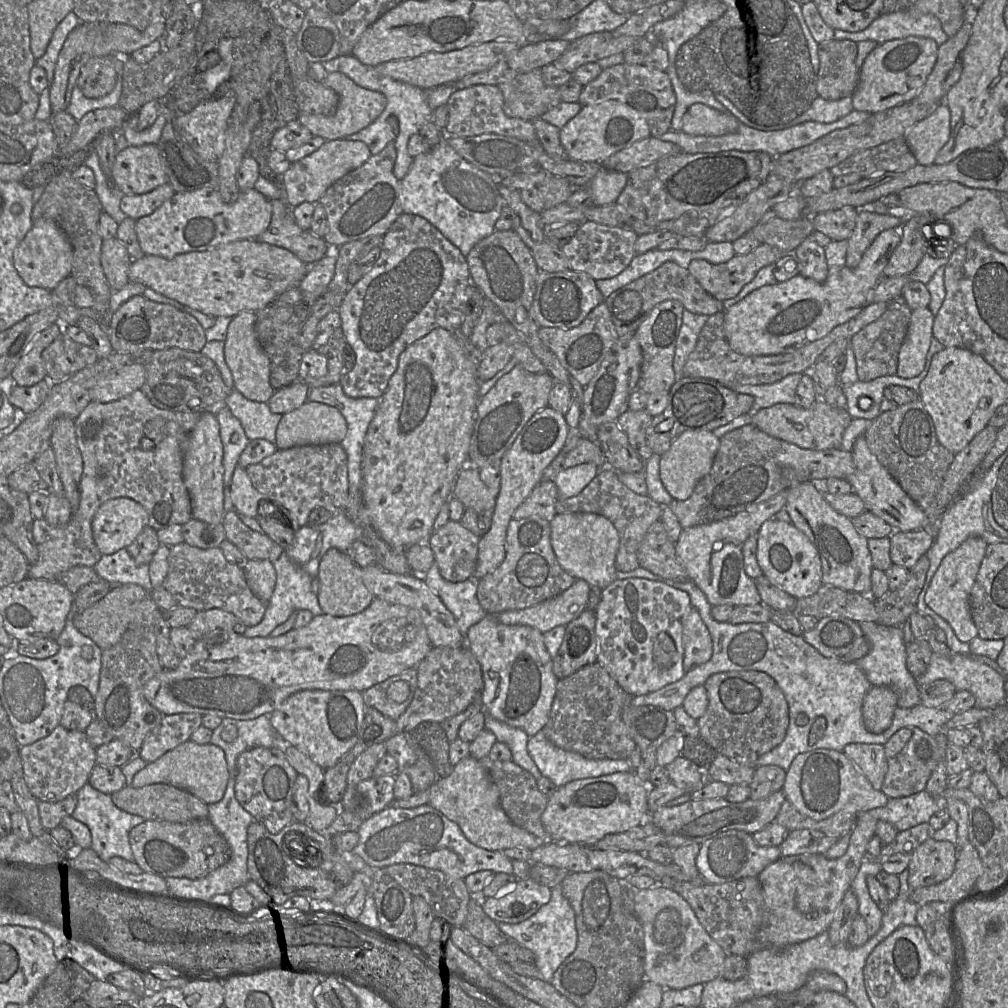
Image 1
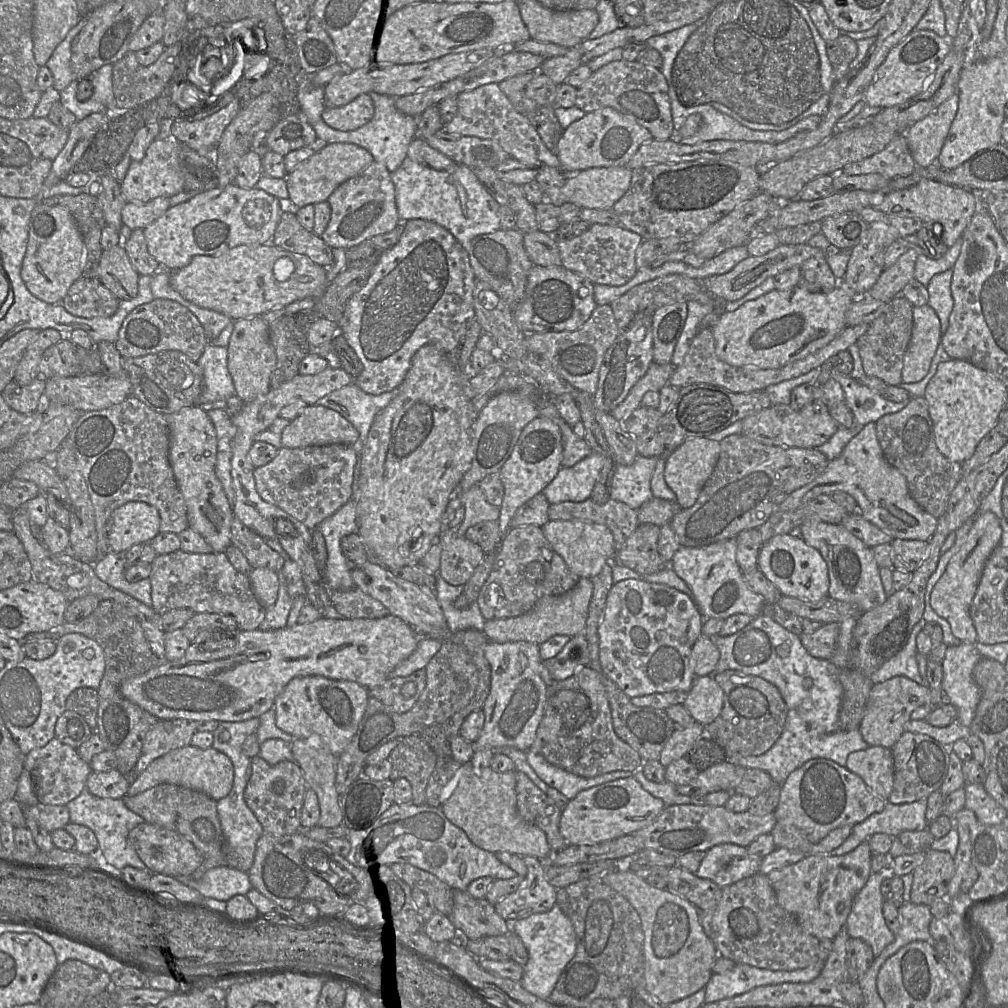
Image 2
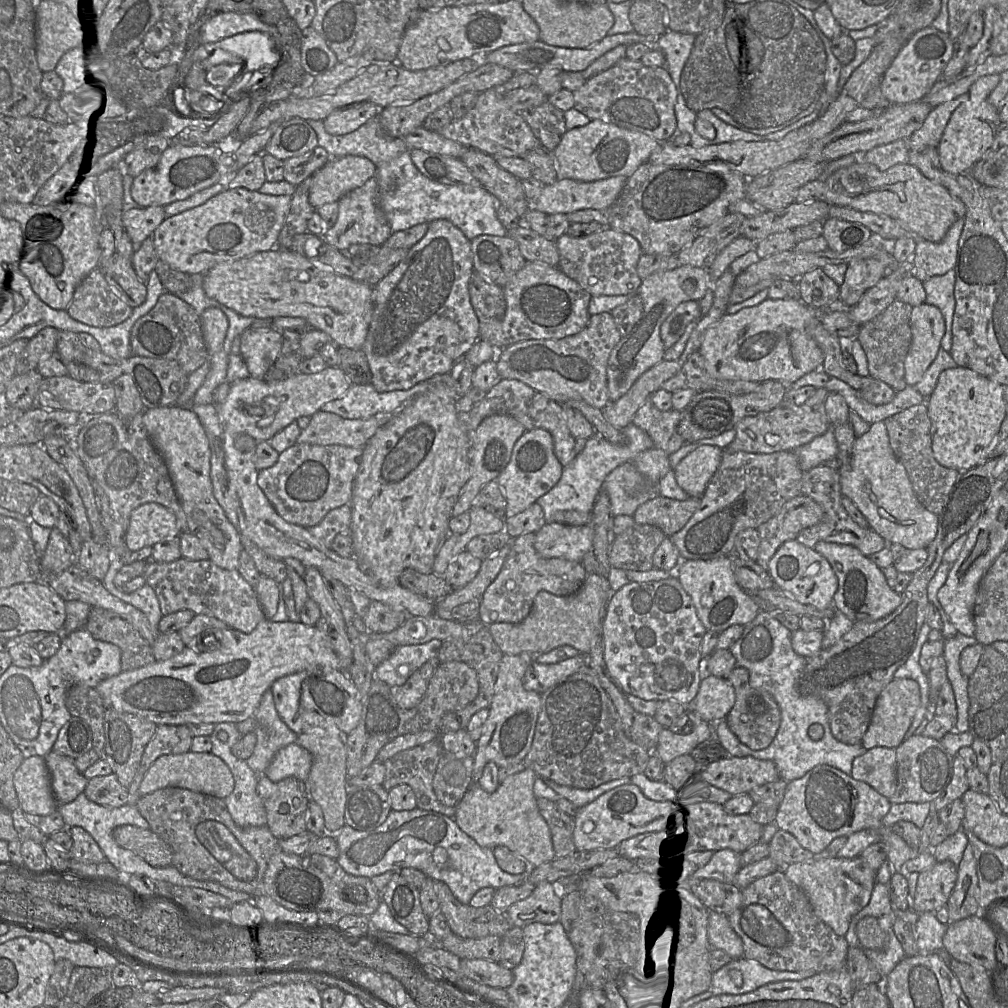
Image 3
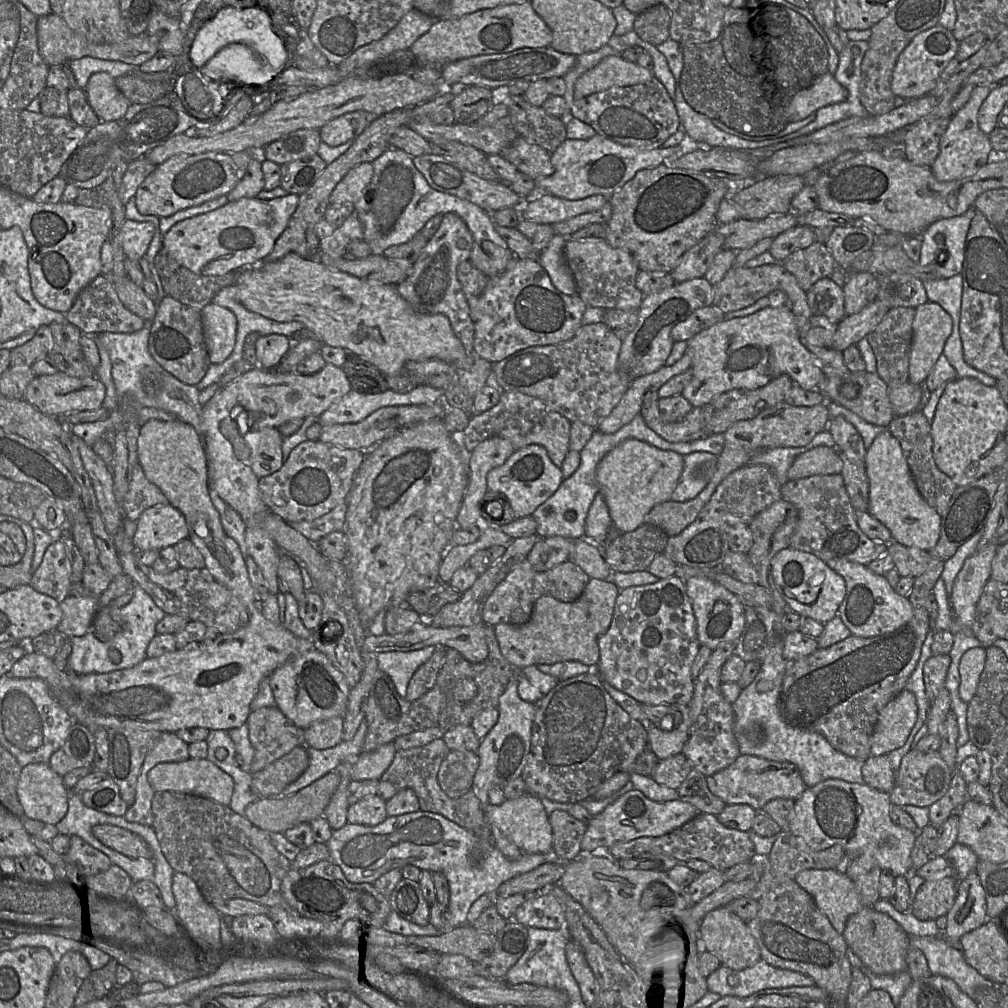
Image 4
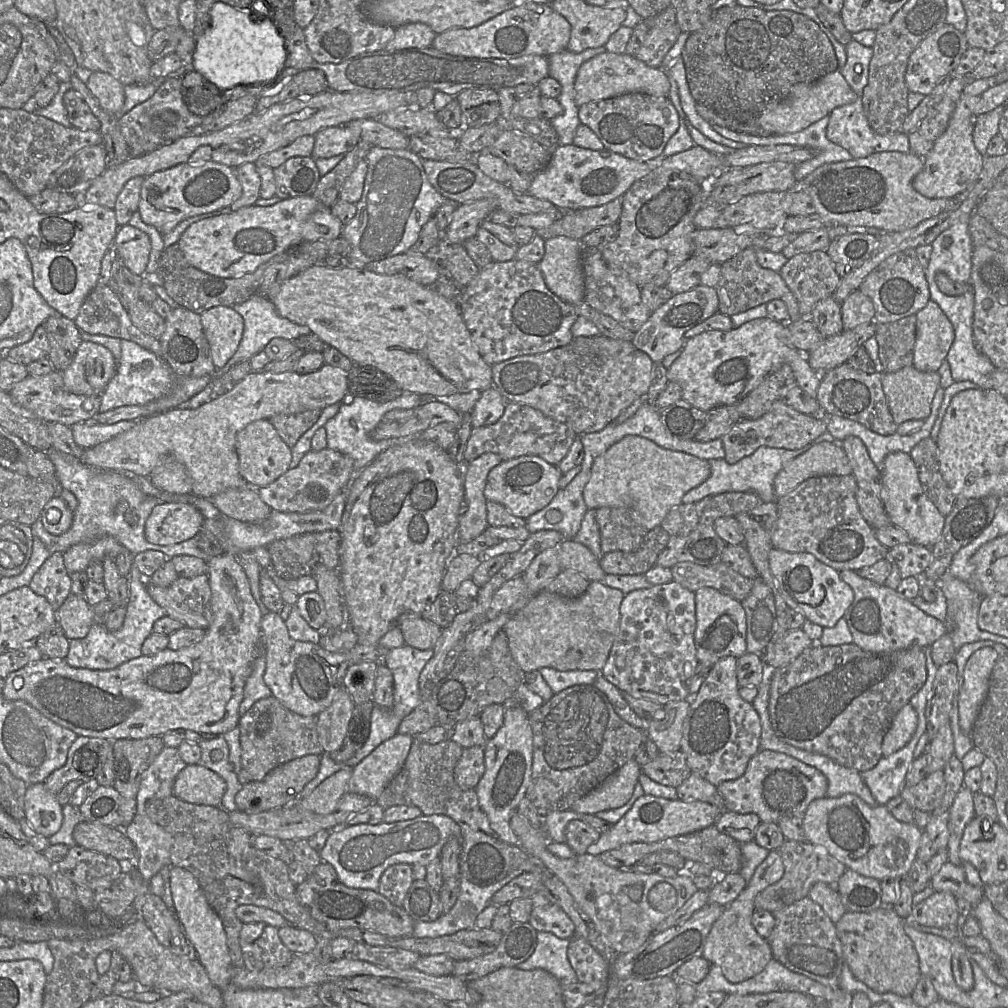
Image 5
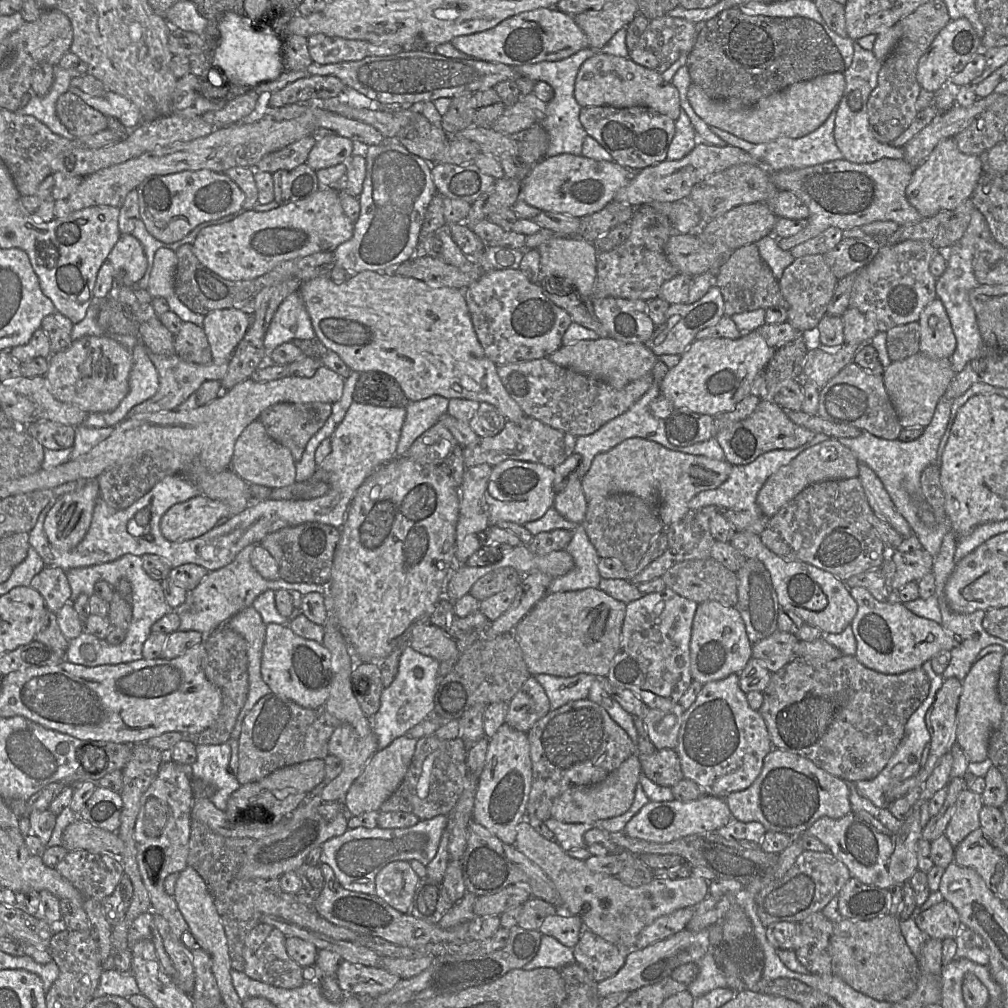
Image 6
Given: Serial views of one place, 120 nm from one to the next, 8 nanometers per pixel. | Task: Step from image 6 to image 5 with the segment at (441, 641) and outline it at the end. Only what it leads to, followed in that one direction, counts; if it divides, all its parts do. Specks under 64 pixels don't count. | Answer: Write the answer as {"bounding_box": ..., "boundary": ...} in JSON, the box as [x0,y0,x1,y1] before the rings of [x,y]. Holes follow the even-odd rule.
{"bounding_box":[398,614,442,650],"boundary":[[[404,614],[398,619],[405,644],[419,650],[433,649],[442,629],[419,614]]]}

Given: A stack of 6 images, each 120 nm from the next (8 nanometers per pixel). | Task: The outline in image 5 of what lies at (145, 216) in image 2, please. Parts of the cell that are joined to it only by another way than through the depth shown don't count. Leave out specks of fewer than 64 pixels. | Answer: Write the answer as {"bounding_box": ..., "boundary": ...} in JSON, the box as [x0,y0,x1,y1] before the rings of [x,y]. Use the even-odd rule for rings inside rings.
{"bounding_box":[112,224,151,276],"boundary":[[[130,224],[123,225],[119,227],[112,247],[131,272],[144,276],[151,251],[151,241],[145,232]]]}

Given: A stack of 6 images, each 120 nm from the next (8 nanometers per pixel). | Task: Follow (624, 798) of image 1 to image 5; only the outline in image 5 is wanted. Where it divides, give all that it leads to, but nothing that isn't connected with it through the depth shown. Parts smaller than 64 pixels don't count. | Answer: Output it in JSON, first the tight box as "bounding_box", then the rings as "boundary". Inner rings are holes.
{"bounding_box":[586,794,722,856],"boundary":[[[644,794],[634,802],[628,812],[617,823],[610,825],[605,832],[601,833],[599,839],[587,848],[586,853],[598,856],[625,844],[653,843],[695,832],[714,825],[722,811],[717,806],[703,801],[670,800]]]}

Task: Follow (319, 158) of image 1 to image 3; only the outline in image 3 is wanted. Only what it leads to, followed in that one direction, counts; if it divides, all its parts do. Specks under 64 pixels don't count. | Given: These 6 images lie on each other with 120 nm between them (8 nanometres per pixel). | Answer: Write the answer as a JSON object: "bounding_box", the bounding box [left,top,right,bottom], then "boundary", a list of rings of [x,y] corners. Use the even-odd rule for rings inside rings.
{"bounding_box":[309,156,377,209],"boundary":[[[363,156],[331,158],[311,176],[309,202],[315,209],[338,202],[345,194],[375,176],[376,170],[377,166]]]}

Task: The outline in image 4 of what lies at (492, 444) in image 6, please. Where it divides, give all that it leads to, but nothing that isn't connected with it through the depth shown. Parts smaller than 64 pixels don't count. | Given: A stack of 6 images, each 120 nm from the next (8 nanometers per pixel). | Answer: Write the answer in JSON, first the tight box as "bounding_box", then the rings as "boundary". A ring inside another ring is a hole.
{"bounding_box":[460,391,571,468],"boundary":[[[503,391],[494,407],[470,416],[468,425],[460,435],[460,443],[468,453],[491,437],[508,439],[515,450],[530,444],[539,444],[546,449],[551,461],[561,468],[569,451],[570,425],[571,422],[566,417],[549,408],[540,399],[520,392]]]}

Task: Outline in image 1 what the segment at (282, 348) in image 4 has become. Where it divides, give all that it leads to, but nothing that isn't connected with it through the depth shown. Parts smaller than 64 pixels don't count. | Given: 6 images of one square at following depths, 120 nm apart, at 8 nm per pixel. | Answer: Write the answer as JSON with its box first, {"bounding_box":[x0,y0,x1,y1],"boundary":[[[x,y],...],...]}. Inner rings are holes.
{"bounding_box":[224,311,276,403],"boundary":[[[241,311],[232,317],[224,341],[224,358],[231,371],[234,388],[245,398],[267,403],[276,390],[270,384],[270,360],[255,333],[256,311]]]}

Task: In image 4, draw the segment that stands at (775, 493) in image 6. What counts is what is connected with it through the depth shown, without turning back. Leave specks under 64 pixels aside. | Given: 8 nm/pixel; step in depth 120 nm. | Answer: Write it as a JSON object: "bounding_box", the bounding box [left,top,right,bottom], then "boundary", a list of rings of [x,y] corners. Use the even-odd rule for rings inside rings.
{"bounding_box":[788,447,843,481],"boundary":[[[815,447],[795,458],[788,471],[789,481],[815,475],[841,474],[843,461],[836,448]]]}

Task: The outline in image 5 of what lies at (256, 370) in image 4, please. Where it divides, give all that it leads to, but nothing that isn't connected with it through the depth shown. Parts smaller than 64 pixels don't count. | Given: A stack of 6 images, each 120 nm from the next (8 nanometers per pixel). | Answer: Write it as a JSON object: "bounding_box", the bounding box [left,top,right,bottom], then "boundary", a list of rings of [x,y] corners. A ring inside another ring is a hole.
{"bounding_box":[79,364,348,499],"boundary":[[[329,364],[322,365],[318,370],[314,372],[310,372],[309,374],[297,374],[294,371],[291,372],[283,372],[283,373],[273,373],[269,372],[267,370],[261,370],[261,371],[251,371],[249,374],[247,374],[241,381],[239,381],[233,389],[231,389],[229,392],[201,405],[200,407],[196,409],[189,409],[187,407],[179,407],[171,409],[167,412],[163,412],[160,414],[156,414],[153,416],[149,416],[146,418],[143,418],[141,420],[134,420],[138,421],[136,425],[122,433],[119,434],[112,439],[103,442],[99,445],[96,445],[94,447],[85,449],[82,455],[79,457],[80,462],[82,462],[84,465],[87,465],[89,467],[103,469],[103,470],[111,470],[111,471],[121,471],[121,472],[132,472],[139,476],[145,476],[149,478],[150,473],[152,470],[158,465],[161,458],[164,456],[174,456],[179,462],[181,462],[186,470],[188,471],[191,480],[192,480],[192,493],[195,496],[203,497],[206,499],[211,499],[213,496],[219,494],[220,492],[223,492],[228,489],[233,488],[241,488],[249,486],[246,481],[242,478],[239,472],[239,458],[236,450],[236,435],[239,431],[244,429],[249,423],[264,419],[268,420],[273,416],[279,415],[279,414],[295,414],[295,413],[301,413],[307,410],[311,409],[324,409],[330,405],[336,404],[336,403],[342,403],[344,400],[348,399],[348,386],[347,386],[347,373],[344,372],[342,369],[331,366]]]}

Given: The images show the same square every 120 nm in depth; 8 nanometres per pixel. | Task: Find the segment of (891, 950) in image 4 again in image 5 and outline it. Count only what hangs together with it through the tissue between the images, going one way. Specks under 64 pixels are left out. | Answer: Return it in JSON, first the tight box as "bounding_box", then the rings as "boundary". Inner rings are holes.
{"bounding_box":[835,906,921,996],"boundary":[[[882,906],[871,912],[846,912],[835,923],[844,963],[856,979],[877,993],[912,996],[921,978],[918,956],[904,931],[903,922],[892,907]]]}

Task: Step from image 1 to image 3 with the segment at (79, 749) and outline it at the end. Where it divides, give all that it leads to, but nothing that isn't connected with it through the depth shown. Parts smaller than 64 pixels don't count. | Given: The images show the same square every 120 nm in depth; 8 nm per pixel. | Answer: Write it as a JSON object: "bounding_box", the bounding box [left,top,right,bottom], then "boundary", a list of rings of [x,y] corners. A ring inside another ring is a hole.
{"bounding_box":[44,750,88,805],"boundary":[[[51,750],[44,761],[49,770],[52,793],[59,805],[72,802],[84,793],[88,779],[78,771],[74,759]]]}

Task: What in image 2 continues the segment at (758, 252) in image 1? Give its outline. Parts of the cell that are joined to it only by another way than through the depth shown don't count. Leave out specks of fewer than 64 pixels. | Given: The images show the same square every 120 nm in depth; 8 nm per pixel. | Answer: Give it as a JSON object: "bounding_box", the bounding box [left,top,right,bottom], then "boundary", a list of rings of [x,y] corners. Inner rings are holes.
{"bounding_box":[701,244,827,302],"boundary":[[[806,244],[779,245],[762,256],[749,256],[739,262],[729,272],[707,277],[701,281],[703,287],[718,301],[732,302],[739,300],[767,278],[795,266],[800,267],[809,258],[825,258],[827,252]]]}

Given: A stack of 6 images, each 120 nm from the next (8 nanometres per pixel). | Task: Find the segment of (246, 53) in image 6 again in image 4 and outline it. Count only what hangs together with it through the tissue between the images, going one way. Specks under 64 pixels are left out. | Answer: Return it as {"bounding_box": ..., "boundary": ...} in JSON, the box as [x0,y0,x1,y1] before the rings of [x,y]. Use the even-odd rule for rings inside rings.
{"bounding_box":[189,7,287,79],"boundary":[[[224,7],[219,10],[213,19],[198,31],[189,51],[190,60],[197,69],[200,69],[219,50],[232,43],[245,44],[253,49],[266,65],[269,79],[277,78],[283,68],[287,67],[287,51],[284,42],[274,32],[270,15],[261,7],[244,9]]]}

